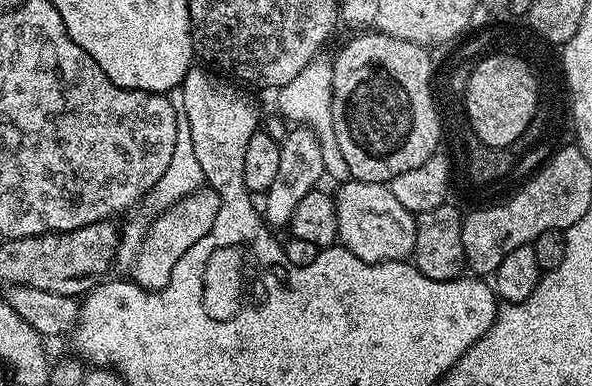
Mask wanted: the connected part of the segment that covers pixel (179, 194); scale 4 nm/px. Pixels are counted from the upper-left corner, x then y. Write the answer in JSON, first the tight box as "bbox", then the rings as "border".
{"bbox":[115,117,205,269],"border":[[[184,117],[178,118],[175,150],[171,152],[171,161],[168,163],[163,177],[159,177],[159,181],[155,181],[153,188],[142,197],[139,204],[141,215],[135,216],[120,232],[115,260],[116,266],[118,268],[120,266],[125,267],[125,269],[132,268],[133,261],[141,250],[141,242],[145,239],[145,233],[150,222],[156,219],[158,215],[163,214],[168,207],[178,203],[183,197],[202,190],[204,183],[205,174],[199,161],[195,158],[195,144],[191,142],[191,125]]]}

